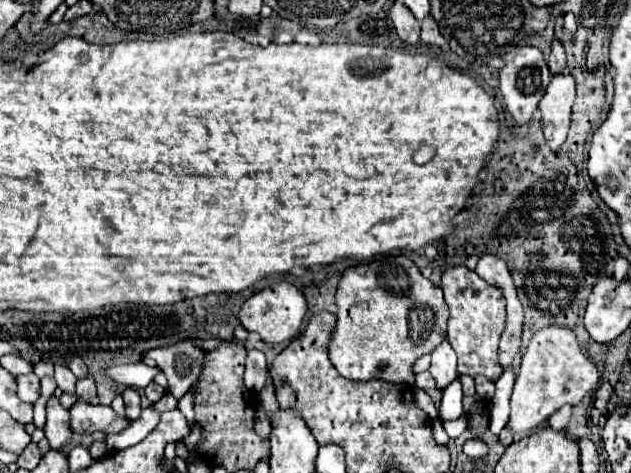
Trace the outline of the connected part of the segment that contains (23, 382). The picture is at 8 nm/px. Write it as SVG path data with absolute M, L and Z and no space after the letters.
M34 373L28 375L18 375L18 397L22 401L36 401L40 397L40 379Z

